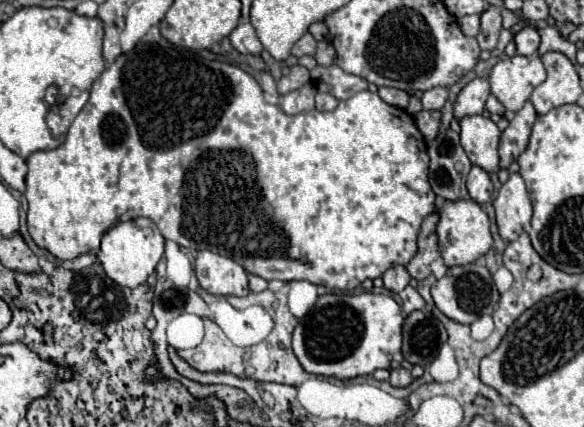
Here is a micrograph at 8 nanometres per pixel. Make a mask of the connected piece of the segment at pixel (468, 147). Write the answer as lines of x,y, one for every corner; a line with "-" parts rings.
466,116
460,120
460,142
470,162
484,168
486,172
498,172
498,126
484,116

